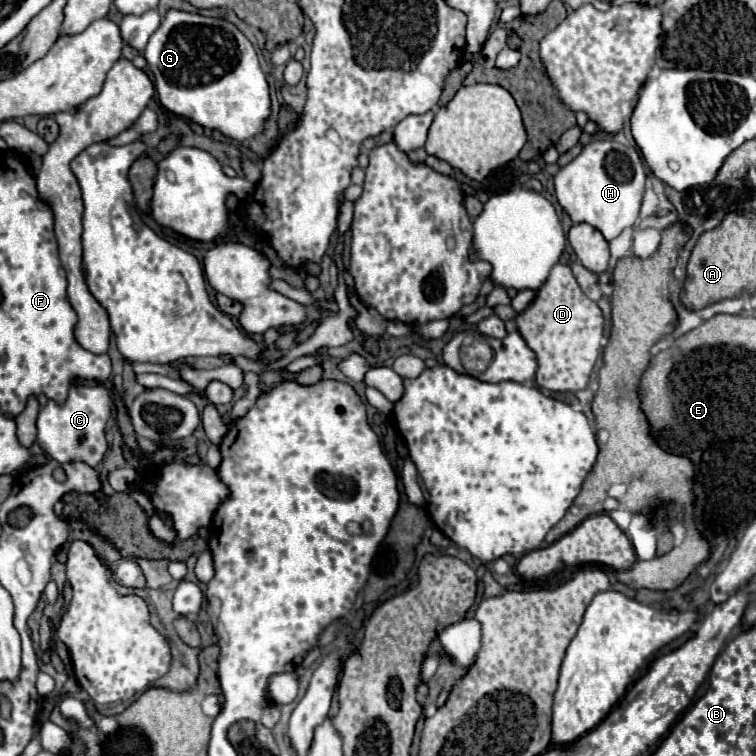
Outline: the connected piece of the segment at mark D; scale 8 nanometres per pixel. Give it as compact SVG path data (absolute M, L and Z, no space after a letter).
M557 262L551 268L549 278L537 290L533 304L525 312L517 314L515 320L527 346L537 354L539 370L535 382L541 388L551 392L579 392L587 388L591 370L601 352L605 320L597 302L589 300L583 290L579 290L567 264Z

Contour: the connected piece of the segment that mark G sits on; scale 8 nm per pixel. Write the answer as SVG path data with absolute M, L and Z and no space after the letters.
M169 10L151 36L145 52L143 52L149 70L153 72L153 84L159 96L159 102L171 114L191 120L203 128L211 128L221 132L233 140L247 140L261 132L263 122L271 112L271 96L267 78L259 66L257 52L249 38L231 22L223 18L207 18L193 12L183 10Z

